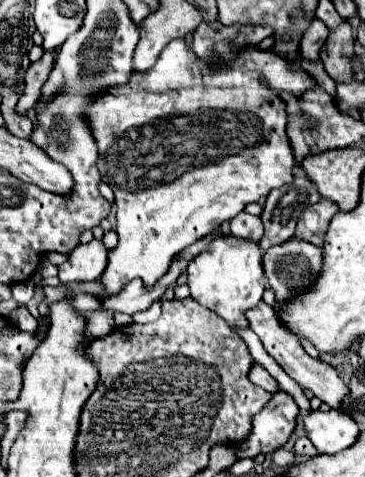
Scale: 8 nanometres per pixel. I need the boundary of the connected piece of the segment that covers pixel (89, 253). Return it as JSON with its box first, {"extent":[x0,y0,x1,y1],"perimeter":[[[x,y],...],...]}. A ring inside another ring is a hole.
{"extent":[59,240,107,282],"perimeter":[[[101,240],[79,244],[65,264],[59,266],[59,280],[67,282],[91,282],[97,280],[107,266],[107,250]]]}

